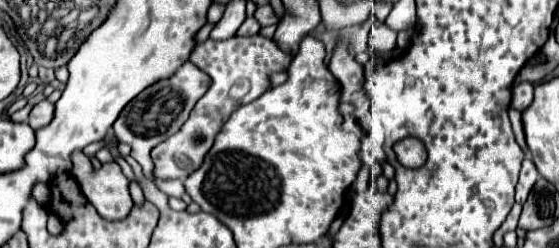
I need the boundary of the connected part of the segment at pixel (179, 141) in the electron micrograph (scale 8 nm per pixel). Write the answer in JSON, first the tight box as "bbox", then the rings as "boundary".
{"bbox":[150,34,292,180],"boundary":[[[254,34],[254,36],[232,36],[228,40],[208,38],[206,42],[194,48],[190,62],[210,76],[212,86],[196,102],[194,110],[190,112],[190,118],[182,124],[182,128],[174,136],[152,148],[150,158],[154,162],[154,172],[152,172],[154,180],[174,180],[174,178],[184,180],[194,170],[198,170],[204,162],[204,156],[214,144],[216,134],[230,118],[230,114],[238,106],[248,104],[258,96],[262,96],[266,90],[270,90],[270,74],[286,72],[292,62],[292,56],[288,52],[282,52],[274,40]]]}

